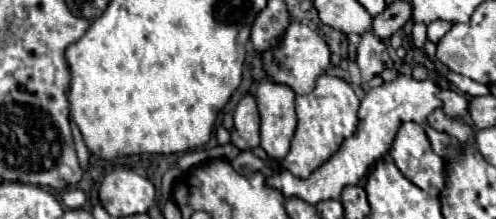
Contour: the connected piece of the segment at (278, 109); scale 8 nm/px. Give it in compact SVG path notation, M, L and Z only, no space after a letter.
M264 79L256 93L260 111L260 147L270 159L282 161L296 129L294 91Z

